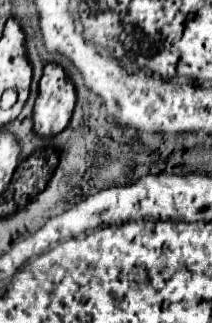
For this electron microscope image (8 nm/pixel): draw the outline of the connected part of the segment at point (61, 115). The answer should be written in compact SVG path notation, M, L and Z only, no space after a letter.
M46 64L34 106L34 130L40 136L62 132L74 112L76 88L60 64Z

